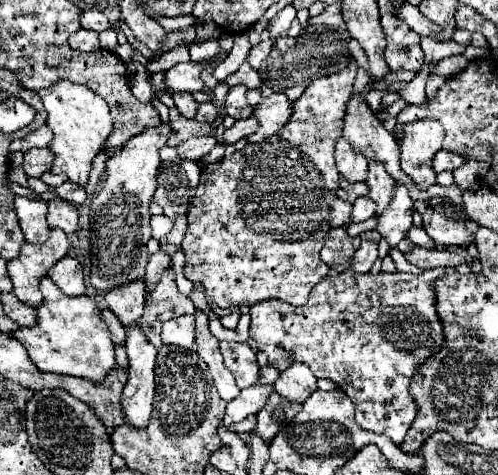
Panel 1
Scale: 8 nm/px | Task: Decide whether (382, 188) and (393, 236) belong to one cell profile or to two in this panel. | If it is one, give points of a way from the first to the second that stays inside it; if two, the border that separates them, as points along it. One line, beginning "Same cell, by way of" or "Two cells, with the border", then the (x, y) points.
Two cells, with the border (377, 217), (378, 215), (382, 214), (382, 211), (386, 210), (387, 206), (389, 206), (390, 199), (394, 198), (394, 185), (396, 183)

